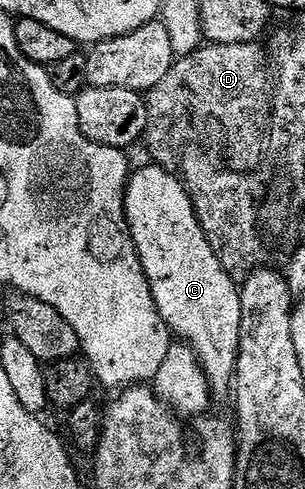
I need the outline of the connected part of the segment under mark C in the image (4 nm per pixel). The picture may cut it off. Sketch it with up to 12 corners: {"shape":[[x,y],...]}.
{"shape":[[157,163],[124,220],[158,315],[233,392],[240,289]]}

